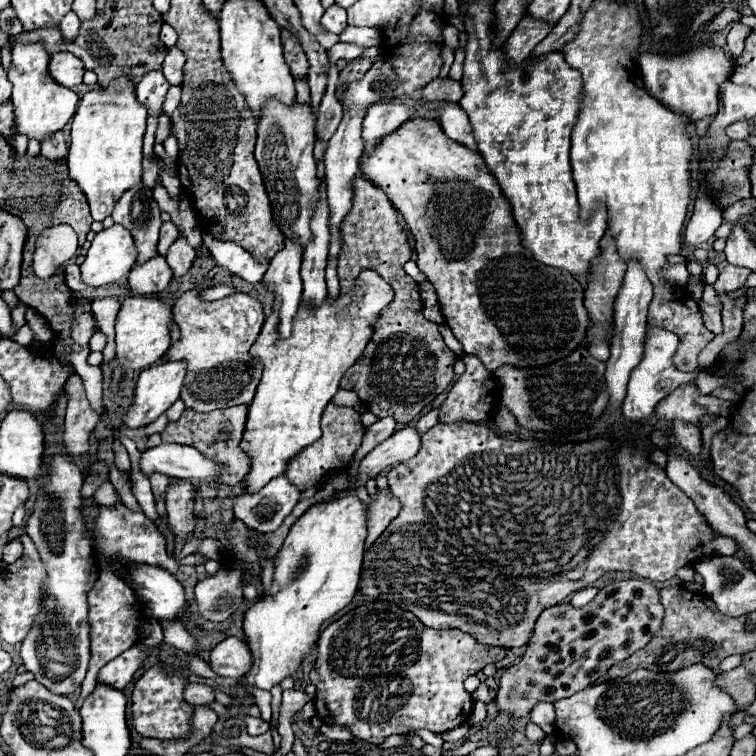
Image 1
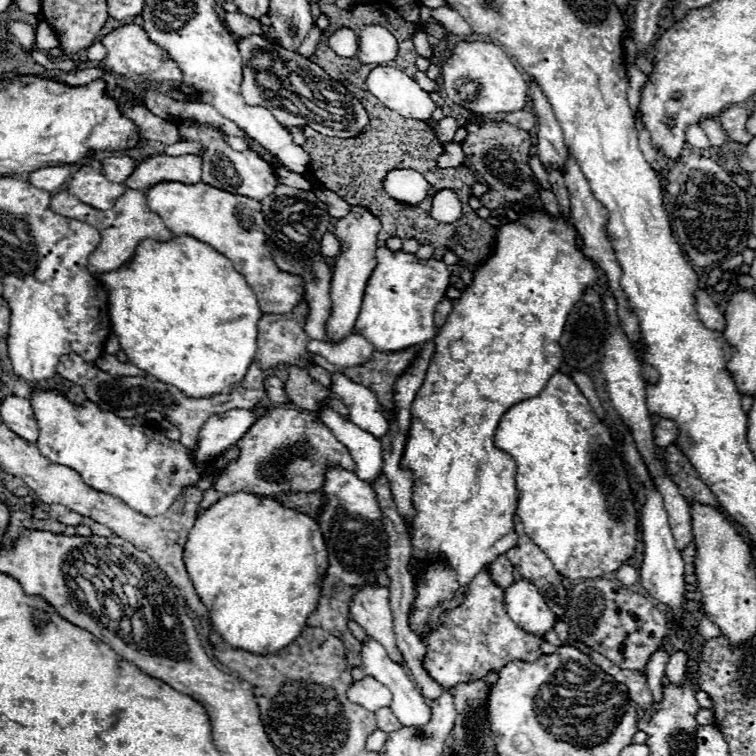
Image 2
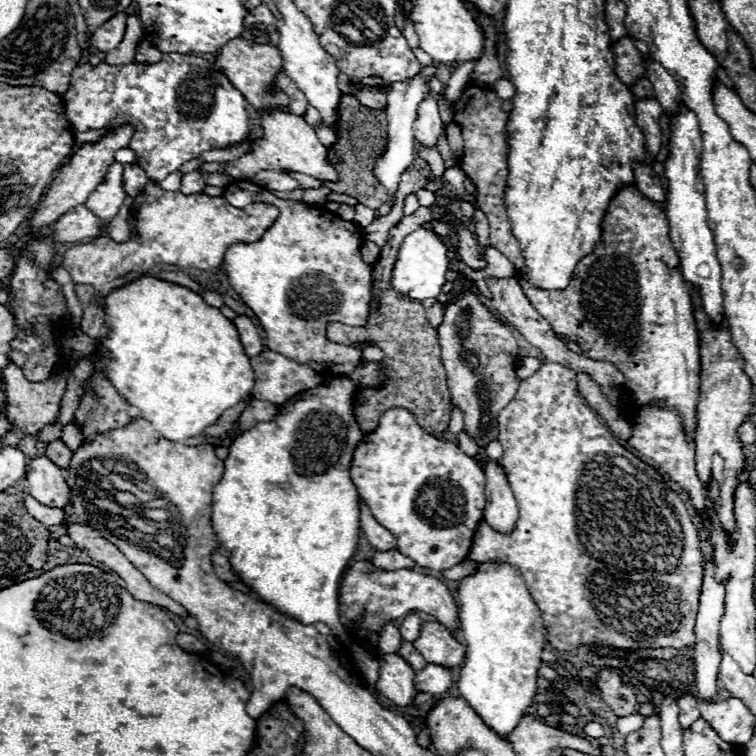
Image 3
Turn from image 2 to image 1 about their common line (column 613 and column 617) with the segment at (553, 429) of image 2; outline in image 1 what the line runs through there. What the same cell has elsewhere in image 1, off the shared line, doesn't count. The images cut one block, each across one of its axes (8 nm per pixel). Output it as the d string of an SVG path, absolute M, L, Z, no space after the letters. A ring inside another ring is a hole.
M464 420L450 422L450 424L438 422L422 436L420 452L414 458L396 464L388 472L386 478L388 478L390 490L400 498L402 510L388 524L388 528L376 538L376 542L364 552L358 592L374 600L386 600L386 602L398 604L400 608L412 612L428 628L458 628L474 636L480 644L502 646L502 648L524 646L530 640L534 622L538 620L542 610L554 604L560 604L572 592L588 588L590 584L594 584L598 578L602 578L608 572L634 572L642 578L664 582L676 576L680 568L690 566L700 558L736 554L736 542L730 536L716 532L706 522L706 518L696 510L694 502L668 480L666 472L658 464L648 460L642 454L642 450L638 450L636 446L628 442L622 444L614 440L612 436L596 436L594 440L576 442L576 444L568 442L568 446L552 442L550 446L548 440L546 442L544 440L524 440L514 434L508 434L508 436L496 434L488 424L474 424L474 422L464 422ZM428 498L432 502L432 518L430 514L426 514Z

